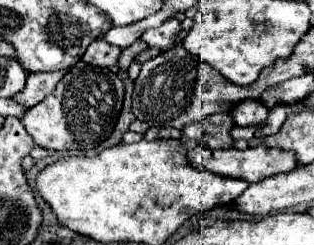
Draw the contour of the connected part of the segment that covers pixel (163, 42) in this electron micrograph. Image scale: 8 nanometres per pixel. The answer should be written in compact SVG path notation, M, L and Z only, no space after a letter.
M168 19L162 27L158 29L148 29L142 39L150 45L150 47L156 47L160 51L168 51L176 45L176 39L178 39L178 33L182 29L182 23L178 19Z

